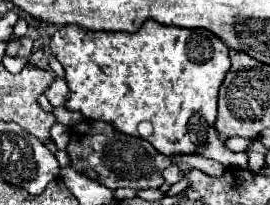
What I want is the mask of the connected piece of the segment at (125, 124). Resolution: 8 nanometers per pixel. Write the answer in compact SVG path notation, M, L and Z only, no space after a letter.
M147 20L135 34L127 32L95 32L81 26L63 26L51 38L51 54L63 64L69 94L67 110L81 112L85 118L95 118L113 124L119 132L137 136L137 126L143 120L153 124L153 134L147 138L157 152L165 156L199 154L221 162L225 168L247 170L247 154L231 152L215 128L217 120L217 92L229 70L229 48L207 30L187 30L163 26Z

